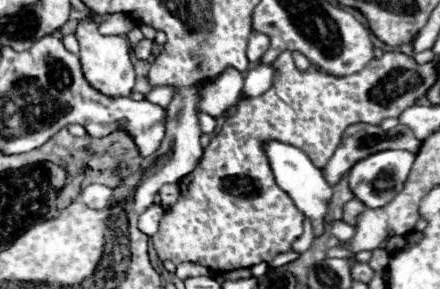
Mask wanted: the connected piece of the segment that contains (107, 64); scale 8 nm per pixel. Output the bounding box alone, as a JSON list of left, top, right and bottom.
[76,20,134,96]

